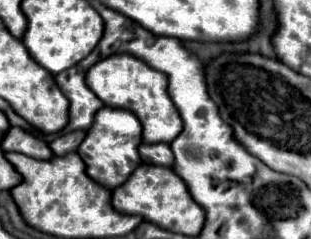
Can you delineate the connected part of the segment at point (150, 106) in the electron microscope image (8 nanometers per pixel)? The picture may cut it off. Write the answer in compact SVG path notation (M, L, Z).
M121 53L101 59L87 71L87 85L105 105L131 109L143 125L145 143L171 143L183 129L181 115L167 93L167 77L133 55Z

